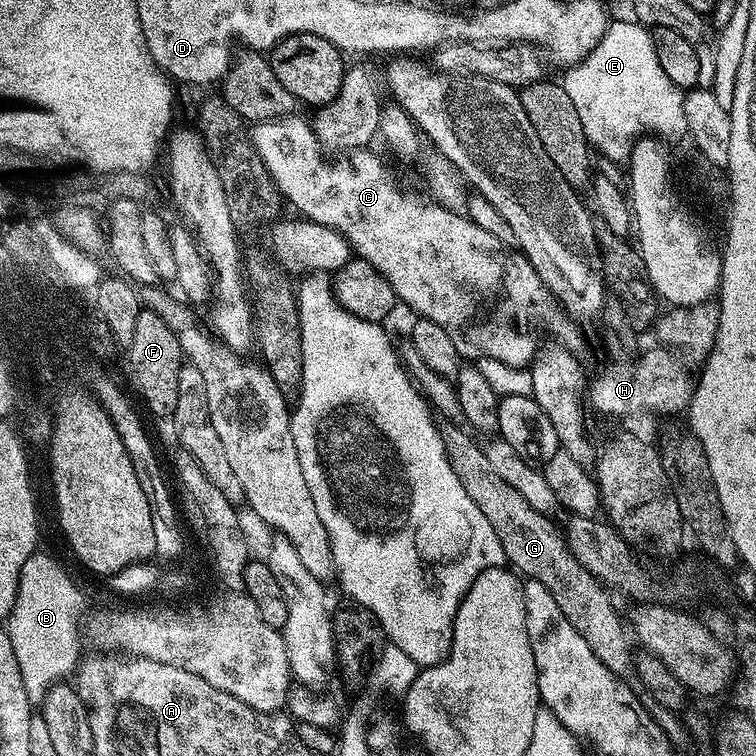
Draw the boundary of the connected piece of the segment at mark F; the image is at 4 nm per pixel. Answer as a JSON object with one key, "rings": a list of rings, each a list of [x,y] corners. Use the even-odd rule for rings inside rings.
{"rings":[[[142,310],[138,314],[138,323],[134,325],[134,338],[130,341],[130,346],[123,349],[124,372],[128,375],[128,384],[140,395],[140,400],[156,416],[175,417],[178,406],[178,374],[186,357],[180,349],[180,337],[175,327],[164,321],[165,317],[155,310]]]}

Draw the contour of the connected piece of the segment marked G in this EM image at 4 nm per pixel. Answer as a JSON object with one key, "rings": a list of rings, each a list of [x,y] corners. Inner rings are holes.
{"rings":[[[456,422],[443,425],[442,435],[448,460],[458,478],[462,478],[466,492],[470,498],[474,498],[482,514],[486,514],[490,526],[494,526],[494,534],[498,534],[498,542],[502,542],[505,561],[521,577],[542,582],[542,586],[554,594],[554,602],[558,602],[562,614],[566,614],[566,622],[570,622],[570,626],[574,626],[574,630],[586,638],[586,646],[594,650],[602,666],[618,677],[627,677],[627,672],[631,673],[634,668],[633,641],[625,621],[624,624],[620,621],[612,605],[613,597],[609,589],[596,580],[594,574],[590,574],[590,570],[578,562],[578,558],[574,558],[561,529],[547,520],[549,517],[545,513],[534,510],[534,506],[530,506],[530,502],[526,502],[526,498],[522,498],[514,486],[506,486],[506,482],[502,482],[502,478],[490,470],[490,462],[486,462],[486,454],[479,443],[475,444]]]}

